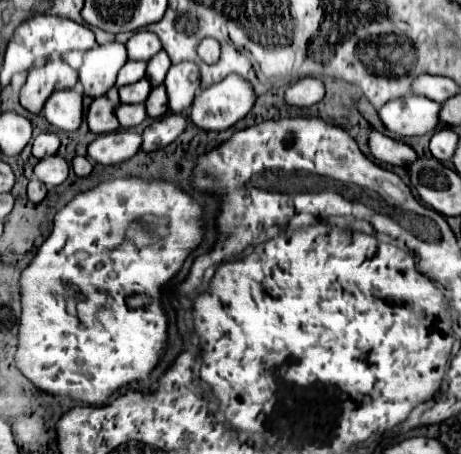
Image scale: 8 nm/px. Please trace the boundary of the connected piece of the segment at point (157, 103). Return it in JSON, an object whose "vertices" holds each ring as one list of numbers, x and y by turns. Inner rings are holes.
{"vertices":[[163,86,153,88,147,102,145,102,145,106,147,106,147,116,161,118,169,110,167,108,167,92,165,92,165,88]]}

